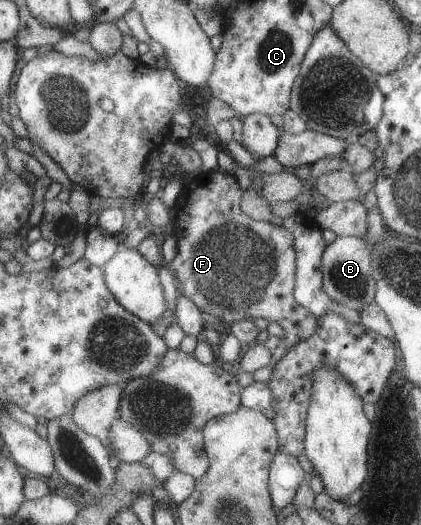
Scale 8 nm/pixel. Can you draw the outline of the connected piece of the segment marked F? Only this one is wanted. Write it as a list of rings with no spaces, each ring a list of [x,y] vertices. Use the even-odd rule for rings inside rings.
[[[220,168],[210,169],[208,171],[201,171],[201,176],[197,176],[191,184],[184,186],[184,192],[178,200],[178,209],[176,215],[176,223],[174,234],[178,240],[178,255],[175,260],[170,263],[170,267],[179,278],[182,292],[189,295],[194,303],[194,307],[200,307],[202,312],[213,314],[220,318],[225,323],[226,328],[232,325],[237,320],[255,320],[255,318],[266,318],[271,322],[277,322],[283,328],[283,338],[287,340],[287,346],[295,346],[299,342],[303,342],[313,336],[313,332],[319,326],[318,318],[309,312],[304,306],[301,306],[294,297],[295,279],[296,279],[296,252],[294,248],[294,236],[282,226],[276,226],[268,222],[259,222],[253,219],[247,212],[243,210],[243,191],[236,185],[236,178],[233,173],[228,173]]]

